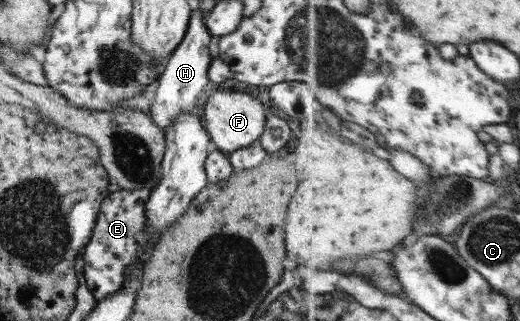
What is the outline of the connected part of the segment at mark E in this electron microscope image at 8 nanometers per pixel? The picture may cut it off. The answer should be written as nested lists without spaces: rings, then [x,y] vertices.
[[[120,189],[108,193],[101,202],[91,236],[81,249],[82,276],[95,303],[114,295],[121,288],[127,266],[139,262],[135,256],[141,252],[141,248],[145,248],[145,251],[150,249],[147,243],[149,234],[144,223],[144,205],[149,195],[147,189]]]

